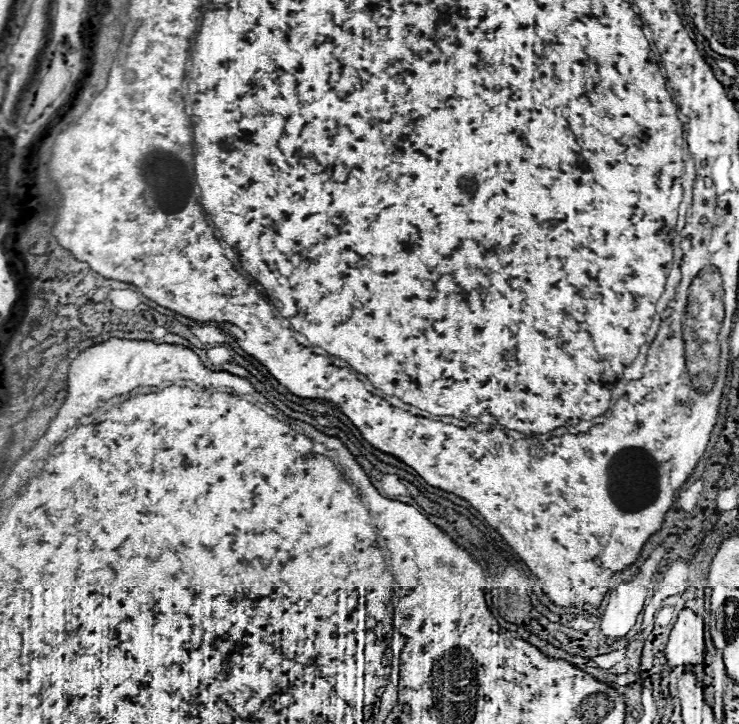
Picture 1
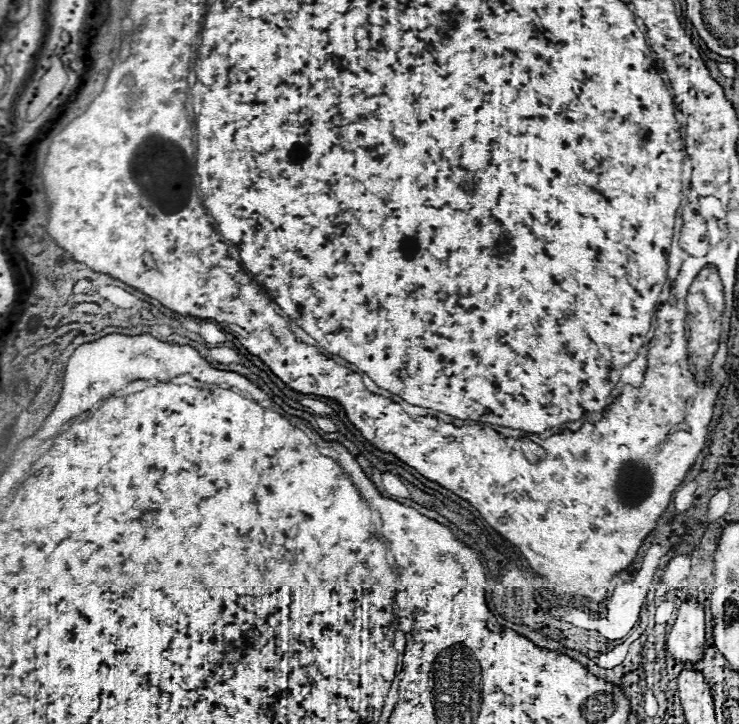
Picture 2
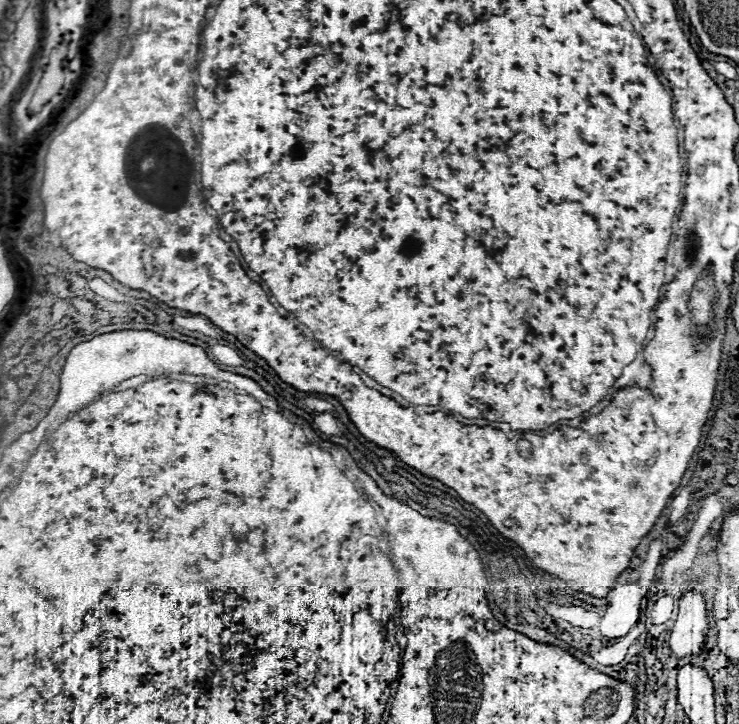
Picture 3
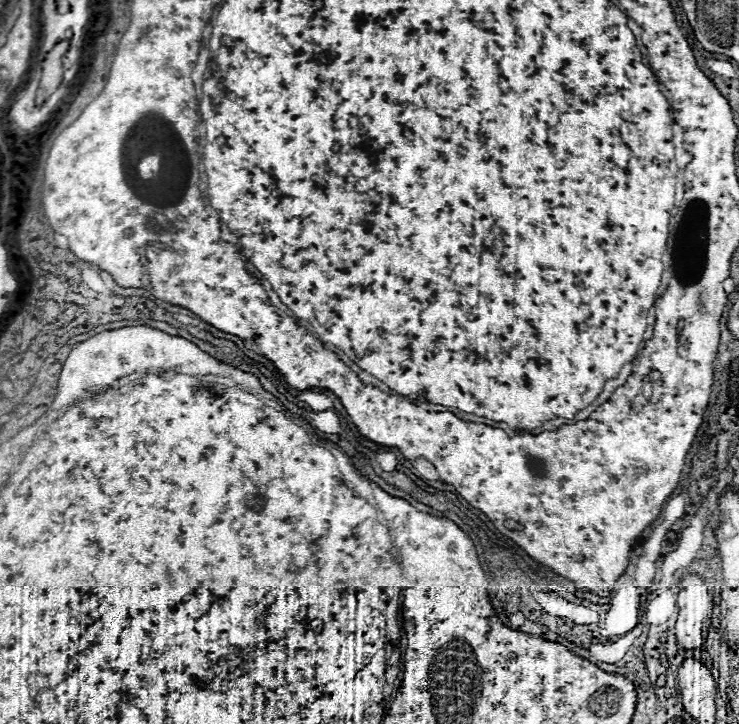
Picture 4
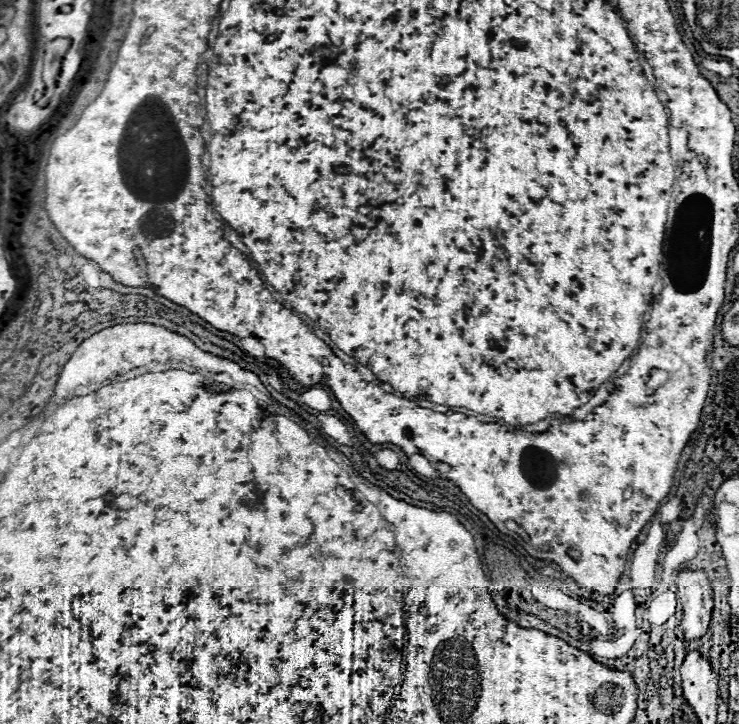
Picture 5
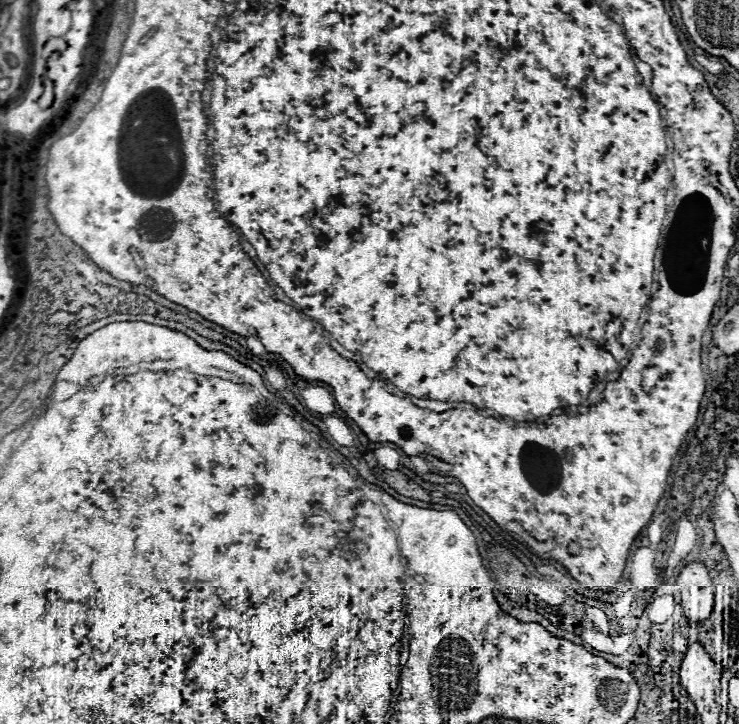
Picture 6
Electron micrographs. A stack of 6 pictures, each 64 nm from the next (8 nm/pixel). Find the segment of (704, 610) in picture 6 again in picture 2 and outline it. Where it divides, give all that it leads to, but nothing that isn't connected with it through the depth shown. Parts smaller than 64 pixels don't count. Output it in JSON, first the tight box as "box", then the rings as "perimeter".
{"box":[668,600,704,664],"perimeter":[[[686,600],[668,636],[668,654],[682,664],[700,662],[704,656],[704,610],[698,600]]]}

